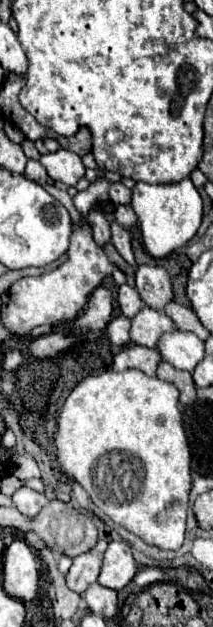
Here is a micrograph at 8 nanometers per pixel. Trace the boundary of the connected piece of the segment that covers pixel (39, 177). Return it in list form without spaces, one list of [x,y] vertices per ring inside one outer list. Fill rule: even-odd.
[[[27,161],[27,169],[25,169],[25,175],[37,183],[45,183],[47,179],[47,171],[43,169],[43,165],[39,161]]]

